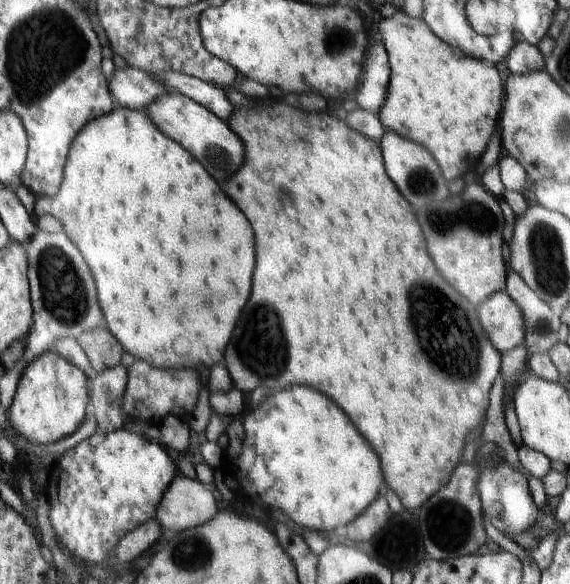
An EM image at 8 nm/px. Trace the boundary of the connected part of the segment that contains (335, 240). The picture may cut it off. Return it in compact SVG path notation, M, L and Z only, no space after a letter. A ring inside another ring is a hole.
M272 104L272 106L235 107L230 115L228 125L240 136L244 144L244 162L238 172L228 178L226 194L232 202L246 214L256 234L256 270L254 270L254 286L252 296L242 310L242 318L230 338L230 346L224 354L225 367L228 369L234 388L240 392L252 392L254 389L274 386L274 370L276 370L276 390L284 390L296 384L308 386L332 398L356 424L356 428L364 434L364 438L374 446L376 454L382 460L384 480L398 494L403 508L418 511L426 500L436 494L450 480L454 467L460 463L466 436L478 426L489 404L490 388L501 372L501 354L490 344L482 325L477 308L468 302L449 282L446 282L432 264L432 258L426 250L424 234L416 222L412 206L398 192L398 188L390 182L384 170L384 160L379 144L368 137L351 129L345 121L339 120L328 112L306 114L304 110L296 110L288 104ZM274 308L276 308L276 352L274 352Z

